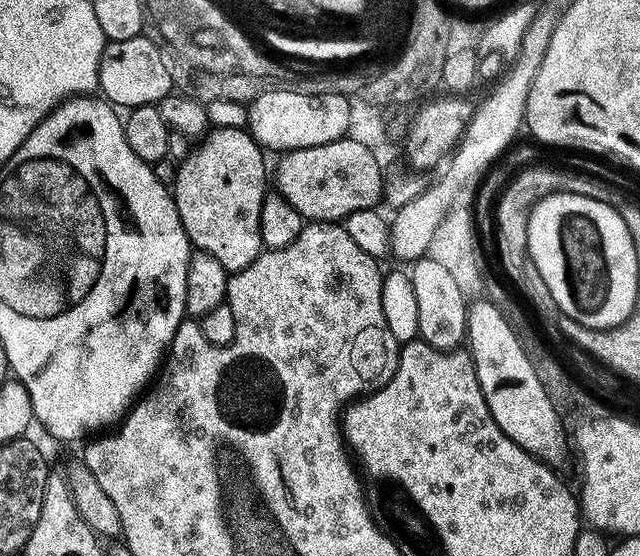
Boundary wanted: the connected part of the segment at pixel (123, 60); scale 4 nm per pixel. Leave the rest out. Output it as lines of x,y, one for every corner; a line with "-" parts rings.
140,35
133,39
107,41
104,44
99,60
98,92
112,106
124,105
124,110
130,111
139,105
158,105
173,93
173,86
160,52
147,35

